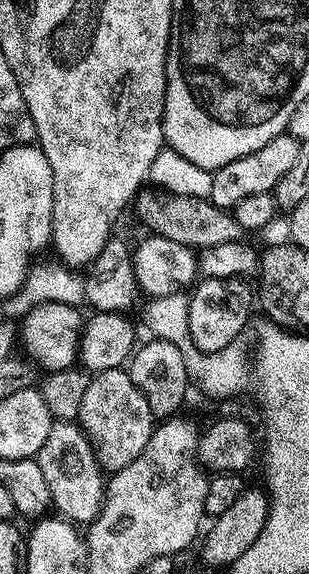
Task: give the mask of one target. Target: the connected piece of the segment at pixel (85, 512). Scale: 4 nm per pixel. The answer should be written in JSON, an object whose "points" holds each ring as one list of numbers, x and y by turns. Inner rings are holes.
{"points":[[52,420,49,435,45,435,45,443,41,443,37,460,49,486,54,512,76,526,90,526,103,506,105,477,90,439,78,424,75,421]]}

